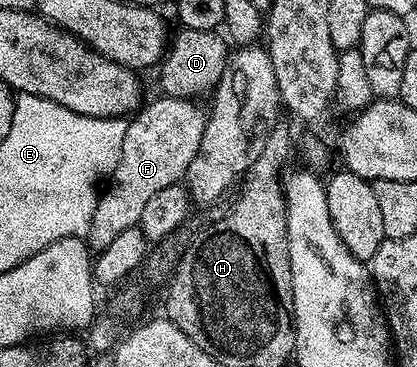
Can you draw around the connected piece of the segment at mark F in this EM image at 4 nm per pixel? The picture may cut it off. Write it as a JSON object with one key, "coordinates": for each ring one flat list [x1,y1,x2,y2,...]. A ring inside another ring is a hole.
{"coordinates":[[160,95,159,100,144,103,127,120,125,142,121,142,121,158,111,171,109,183,102,189,89,233,92,249,102,250,125,230,136,227,145,206,165,186,180,183,189,170,189,162,197,158,201,134,205,134,207,117,194,99]]}

